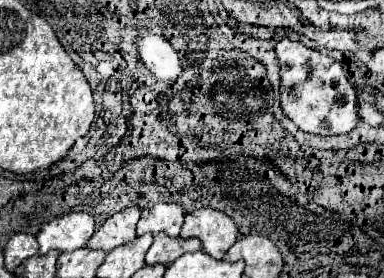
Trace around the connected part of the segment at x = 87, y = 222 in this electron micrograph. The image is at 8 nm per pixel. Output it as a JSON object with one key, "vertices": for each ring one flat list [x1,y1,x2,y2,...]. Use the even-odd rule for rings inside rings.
{"vertices":[[70,212,44,224,38,234,40,254,50,250,72,252,88,244,94,232,94,216,88,212]]}

